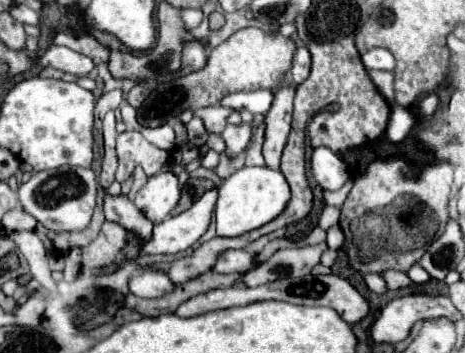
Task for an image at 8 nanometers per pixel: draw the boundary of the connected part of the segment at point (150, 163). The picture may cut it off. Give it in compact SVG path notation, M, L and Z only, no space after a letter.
M125 131L117 135L117 155L117 181L121 183L133 175L133 169L137 165L143 167L145 175L155 175L163 165L169 163L169 151L161 151L151 145L139 131Z

